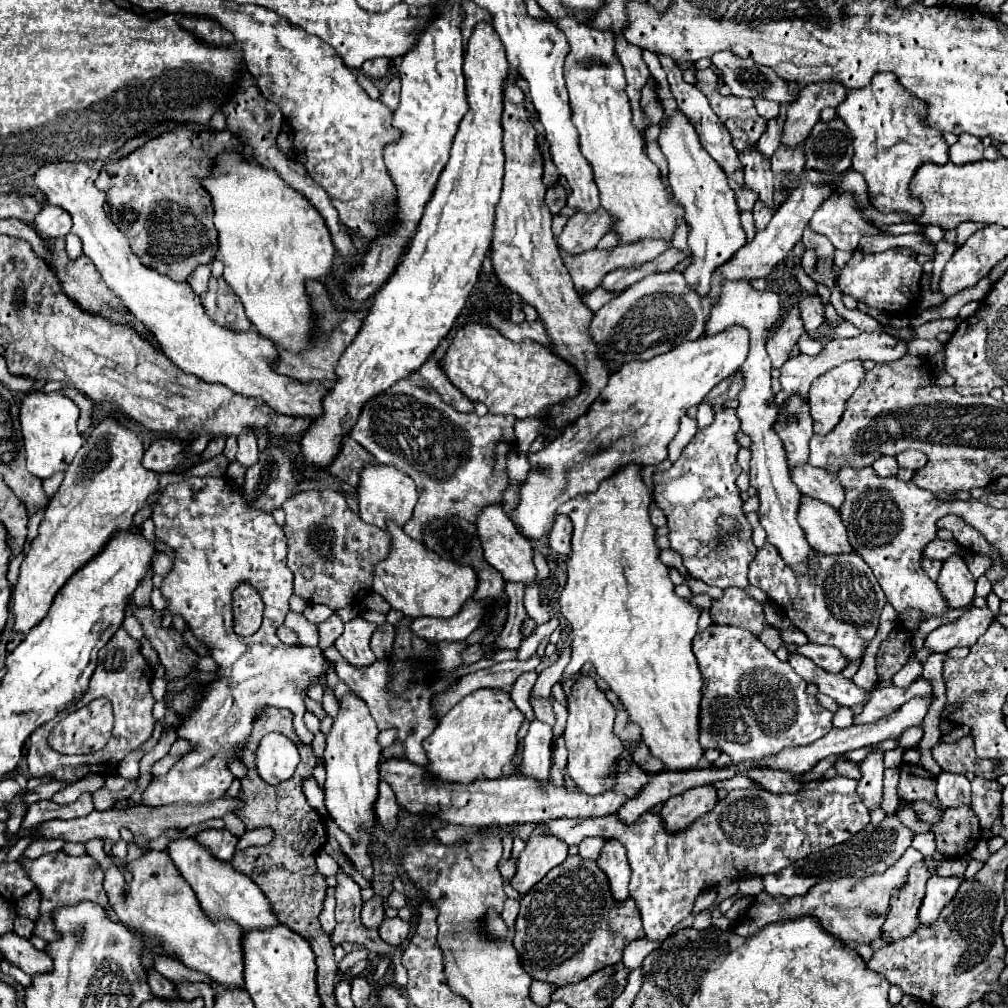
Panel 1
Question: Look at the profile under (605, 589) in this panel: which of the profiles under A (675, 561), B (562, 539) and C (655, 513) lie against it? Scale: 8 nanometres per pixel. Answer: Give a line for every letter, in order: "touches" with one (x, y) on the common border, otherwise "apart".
A: touches (663, 561)
B: touches (572, 530)
C: touches (649, 515)

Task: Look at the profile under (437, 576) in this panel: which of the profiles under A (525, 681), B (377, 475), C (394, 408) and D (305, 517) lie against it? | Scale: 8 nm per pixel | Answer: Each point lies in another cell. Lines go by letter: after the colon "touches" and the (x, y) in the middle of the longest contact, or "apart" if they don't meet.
A: apart
B: touches (394, 524)
C: touches (410, 535)
D: touches (381, 559)

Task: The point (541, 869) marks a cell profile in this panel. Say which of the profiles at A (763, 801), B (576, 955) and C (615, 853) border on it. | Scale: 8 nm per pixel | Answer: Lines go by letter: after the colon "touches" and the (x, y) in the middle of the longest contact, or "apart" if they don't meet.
A: touches (554, 835)
B: touches (544, 875)
C: apart

